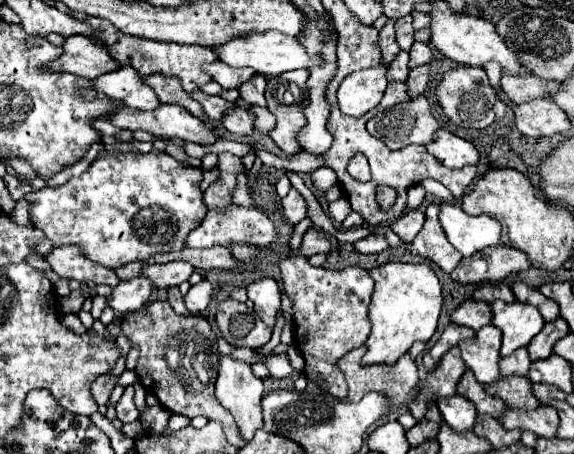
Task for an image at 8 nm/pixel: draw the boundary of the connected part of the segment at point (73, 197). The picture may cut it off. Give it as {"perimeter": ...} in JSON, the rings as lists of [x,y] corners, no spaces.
{"perimeter":[[[103,149],[81,177],[73,177],[57,189],[45,187],[41,191],[33,191],[25,199],[29,203],[33,227],[41,229],[53,247],[77,245],[87,259],[103,267],[121,267],[131,261],[147,261],[157,253],[181,251],[185,247],[183,241],[187,239],[187,233],[191,233],[191,229],[195,229],[195,225],[199,225],[207,215],[203,191],[199,187],[201,179],[201,169],[187,169],[161,151],[141,153]]]}

